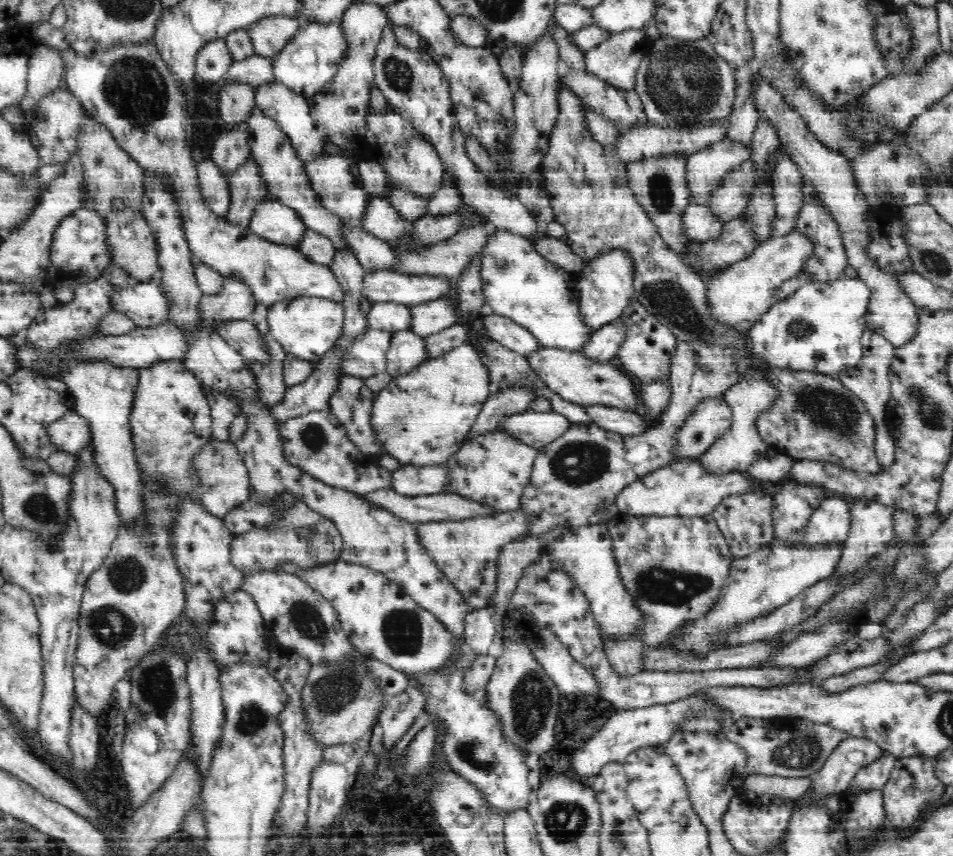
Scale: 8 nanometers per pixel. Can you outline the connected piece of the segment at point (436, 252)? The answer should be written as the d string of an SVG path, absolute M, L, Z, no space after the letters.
M481 216L474 226L461 226L460 230L450 236L444 242L438 242L437 245L431 245L423 251L397 252L397 266L394 270L400 274L409 274L410 276L434 276L446 277L452 281L456 280L461 272L469 265L474 255L480 255L483 246L486 246L487 238L492 231L491 225Z

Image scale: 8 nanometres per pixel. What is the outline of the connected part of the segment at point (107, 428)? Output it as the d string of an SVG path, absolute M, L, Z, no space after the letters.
M108 361L74 364L68 372L62 372L58 379L66 383L69 393L75 398L75 411L88 421L101 474L109 479L116 490L121 523L128 524L132 520L138 520L143 514L143 501L140 500L143 485L137 453L134 450L130 416L139 383L139 369L115 367Z

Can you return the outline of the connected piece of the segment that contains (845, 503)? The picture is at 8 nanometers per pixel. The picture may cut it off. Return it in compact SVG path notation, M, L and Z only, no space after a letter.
M832 495L822 501L809 521L805 548L824 547L829 543L844 543L852 522L852 502L846 496Z

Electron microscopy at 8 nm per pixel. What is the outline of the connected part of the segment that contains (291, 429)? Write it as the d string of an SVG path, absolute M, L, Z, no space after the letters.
M314 410L302 416L289 418L286 422L279 425L279 437L283 446L284 458L292 466L295 466L302 472L313 476L313 478L328 486L342 488L354 492L359 496L375 490L391 488L392 472L384 470L381 466L374 468L370 465L373 463L373 460L370 460L370 463L368 463L361 458L359 448L356 448L356 445L349 438L345 425L332 412Z

